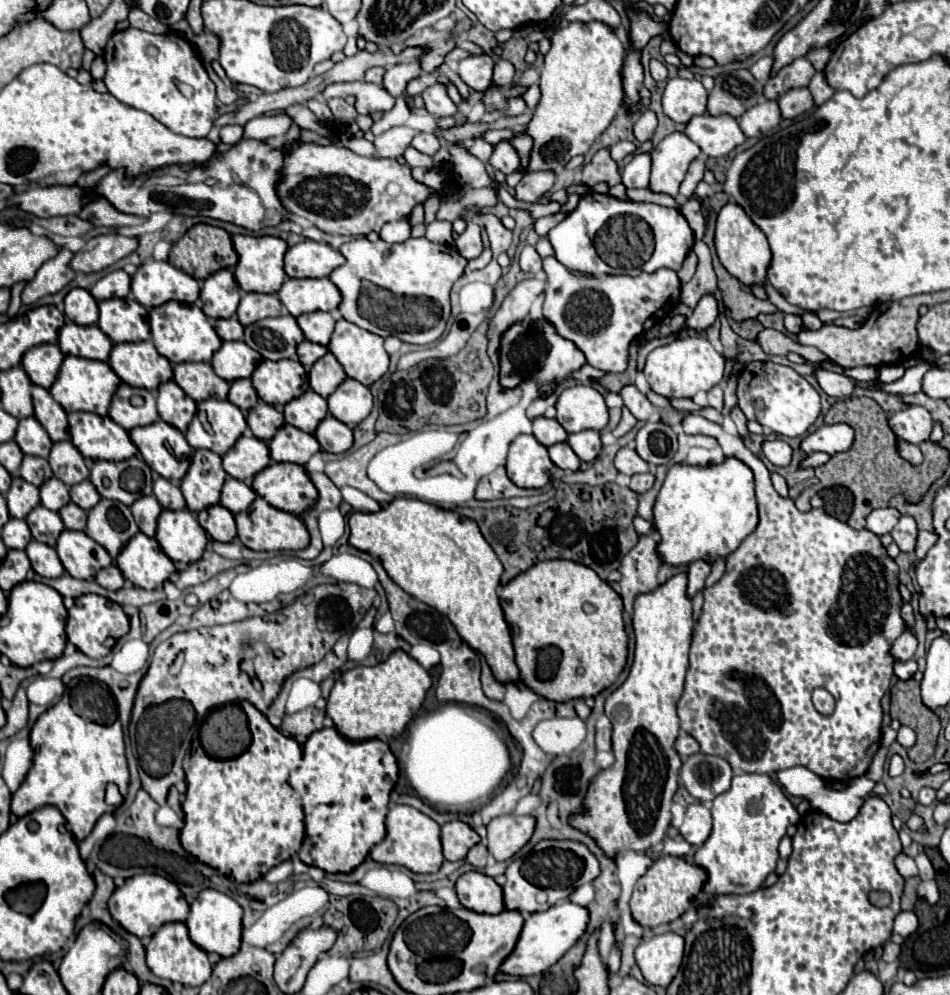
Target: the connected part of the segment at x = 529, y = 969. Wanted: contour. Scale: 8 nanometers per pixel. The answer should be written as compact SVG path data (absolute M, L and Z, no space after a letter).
M568 900L562 904L554 904L552 908L544 912L530 914L524 922L524 928L522 928L522 934L518 938L514 952L504 960L500 970L512 976L532 976L532 974L540 974L548 970L584 936L588 922L590 922L588 908L568 902Z

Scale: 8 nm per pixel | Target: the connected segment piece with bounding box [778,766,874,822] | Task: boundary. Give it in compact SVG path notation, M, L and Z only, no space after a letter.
M794 766L794 768L788 768L788 770L780 770L778 772L778 782L784 786L784 790L788 794L808 800L814 810L824 812L824 814L828 814L830 818L834 818L838 822L850 822L858 814L864 798L874 788L874 782L870 778L858 776L856 780L850 780L848 782L848 788L844 788L844 790L830 790L830 788L826 788L826 784L824 784L824 780L820 776L816 776L812 770L804 768L804 766Z

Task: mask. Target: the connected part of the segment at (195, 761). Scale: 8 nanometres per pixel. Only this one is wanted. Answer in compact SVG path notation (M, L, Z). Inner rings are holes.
M248 701L240 702L242 712L246 714L250 744L248 748L230 760L210 758L202 746L196 746L184 760L186 772L186 800L184 808L184 828L180 832L180 842L186 852L196 856L200 862L216 868L220 874L230 876L240 882L254 882L262 878L272 866L288 860L296 854L304 840L304 810L296 790L290 786L290 772L302 760L302 748L292 736L280 734L268 718L256 710Z

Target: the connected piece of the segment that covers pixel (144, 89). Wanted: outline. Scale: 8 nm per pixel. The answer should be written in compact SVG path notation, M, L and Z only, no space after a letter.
M128 28L112 34L104 60L108 64L104 82L108 92L120 102L152 114L174 134L206 138L216 122L216 86L202 60L186 38L170 34L150 34Z

